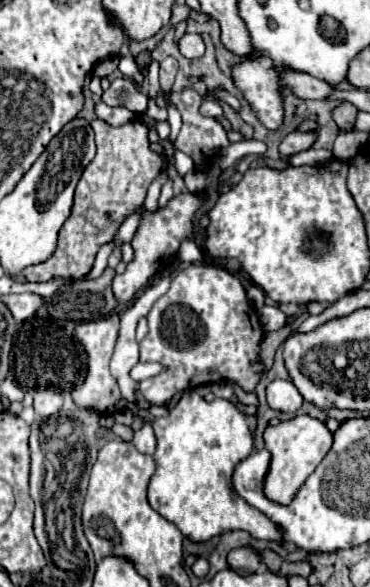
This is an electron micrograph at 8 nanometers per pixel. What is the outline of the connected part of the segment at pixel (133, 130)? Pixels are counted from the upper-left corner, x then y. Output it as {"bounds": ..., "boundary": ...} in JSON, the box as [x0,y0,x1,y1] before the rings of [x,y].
{"bounds":[23,119,161,281],"boundary":[[[95,119],[91,121],[91,127],[95,131],[97,155],[85,167],[79,179],[71,217],[59,231],[55,253],[45,263],[25,269],[23,275],[27,281],[47,281],[51,277],[77,279],[89,273],[99,247],[109,243],[115,237],[119,225],[141,207],[151,181],[159,175],[161,157],[149,151],[147,127],[141,121],[129,121],[123,127],[111,127],[101,119]]]}

